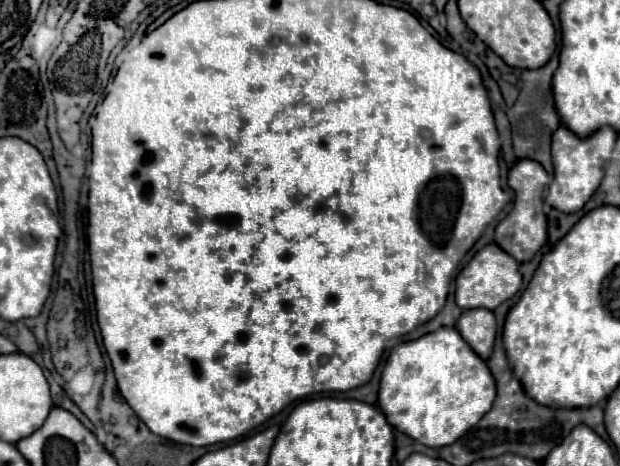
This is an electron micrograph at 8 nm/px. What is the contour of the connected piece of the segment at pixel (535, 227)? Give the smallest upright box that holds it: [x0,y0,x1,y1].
[495,159,549,263]

